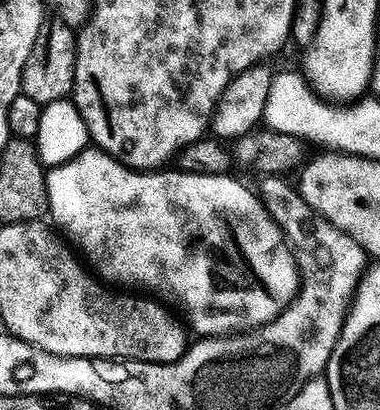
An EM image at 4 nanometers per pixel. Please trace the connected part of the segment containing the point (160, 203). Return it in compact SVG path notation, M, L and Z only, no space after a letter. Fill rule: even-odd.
M85 151L60 168L48 170L52 224L80 250L83 257L85 252L84 260L88 268L102 282L125 291L144 291L170 306L178 305L182 313L180 316L187 322L188 328L201 333L197 335L202 338L227 337L270 325L301 292L297 258L284 230L269 214L261 197L256 192L251 193L247 186L232 181L232 176L207 177L184 171L165 172L169 171L126 169L108 153ZM235 205L247 207L247 215L257 215L257 271L245 253L227 211L217 211L219 207L233 209Z

